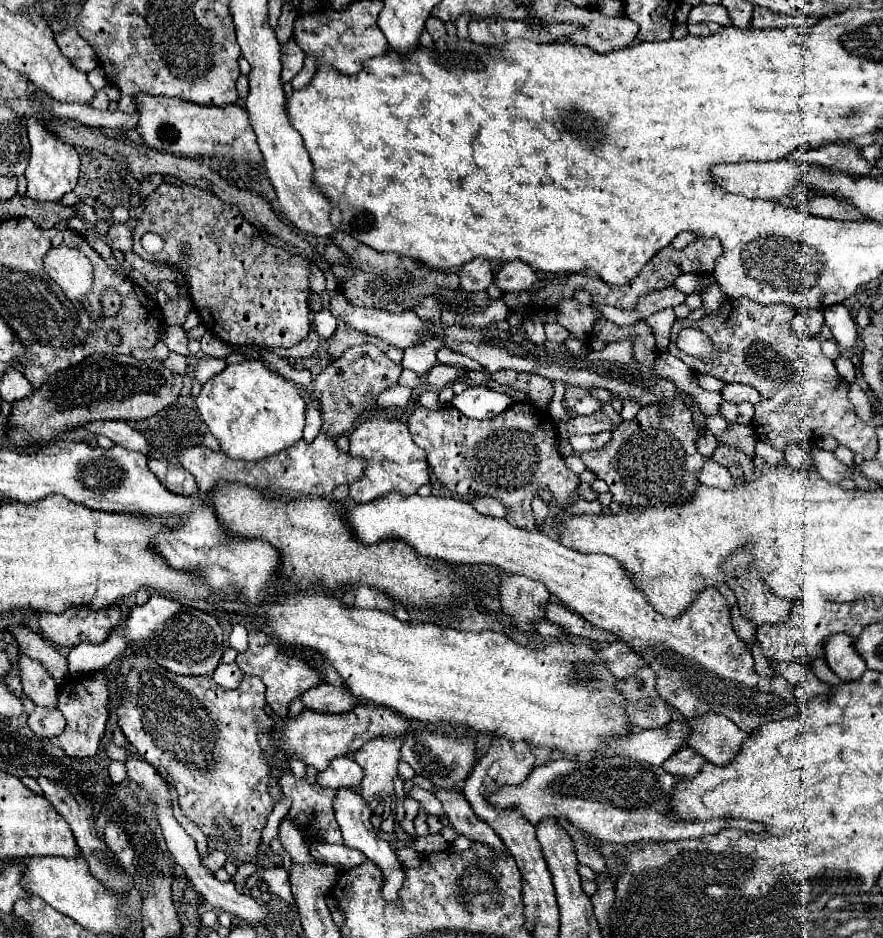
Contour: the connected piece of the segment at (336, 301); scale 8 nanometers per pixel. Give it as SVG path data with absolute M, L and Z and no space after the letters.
M335 289L335 293L331 293L331 303L329 303L329 311L333 313L333 317L341 319L345 325L361 331L361 333L367 333L367 335L373 335L373 337L379 337L383 339L385 343L389 345L395 345L399 349L407 349L411 345L417 343L417 339L427 333L427 325L411 311L403 311L403 313L389 313L389 311L383 311L383 309L371 309L371 307L355 307L351 301L347 301L347 297Z

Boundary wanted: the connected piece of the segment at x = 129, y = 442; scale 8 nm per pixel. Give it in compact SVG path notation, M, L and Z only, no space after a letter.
M107 419L107 421L91 421L81 425L87 433L91 433L93 437L105 435L109 437L115 445L121 445L125 449L131 451L141 451L147 453L147 441L143 439L143 435L135 429L131 429L125 421L115 421L115 419Z

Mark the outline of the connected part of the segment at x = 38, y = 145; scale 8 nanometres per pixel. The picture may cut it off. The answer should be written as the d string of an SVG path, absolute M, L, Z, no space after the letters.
M31 113L27 119L27 131L31 141L31 159L29 167L25 171L27 177L27 197L35 201L61 201L61 197L69 191L73 191L77 179L79 179L79 155L77 149L69 143L65 143L59 135L55 135L49 127L51 121L47 121L43 115Z

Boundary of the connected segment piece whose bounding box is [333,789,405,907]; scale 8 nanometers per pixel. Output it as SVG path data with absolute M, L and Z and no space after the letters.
M339 789L333 809L335 809L337 823L339 823L341 831L343 831L343 843L345 843L347 847L353 847L353 849L363 851L365 857L367 857L369 861L373 861L373 863L379 867L379 871L383 873L381 895L383 895L383 899L385 899L387 903L399 907L399 891L401 891L403 881L405 881L405 869L401 867L397 855L395 855L393 849L389 847L389 843L387 843L385 839L381 839L381 837L375 833L375 829L373 829L373 825L371 825L371 815L373 815L373 813L371 813L371 809L367 807L367 803L363 801L363 797L357 795L357 793L353 793L351 789Z

